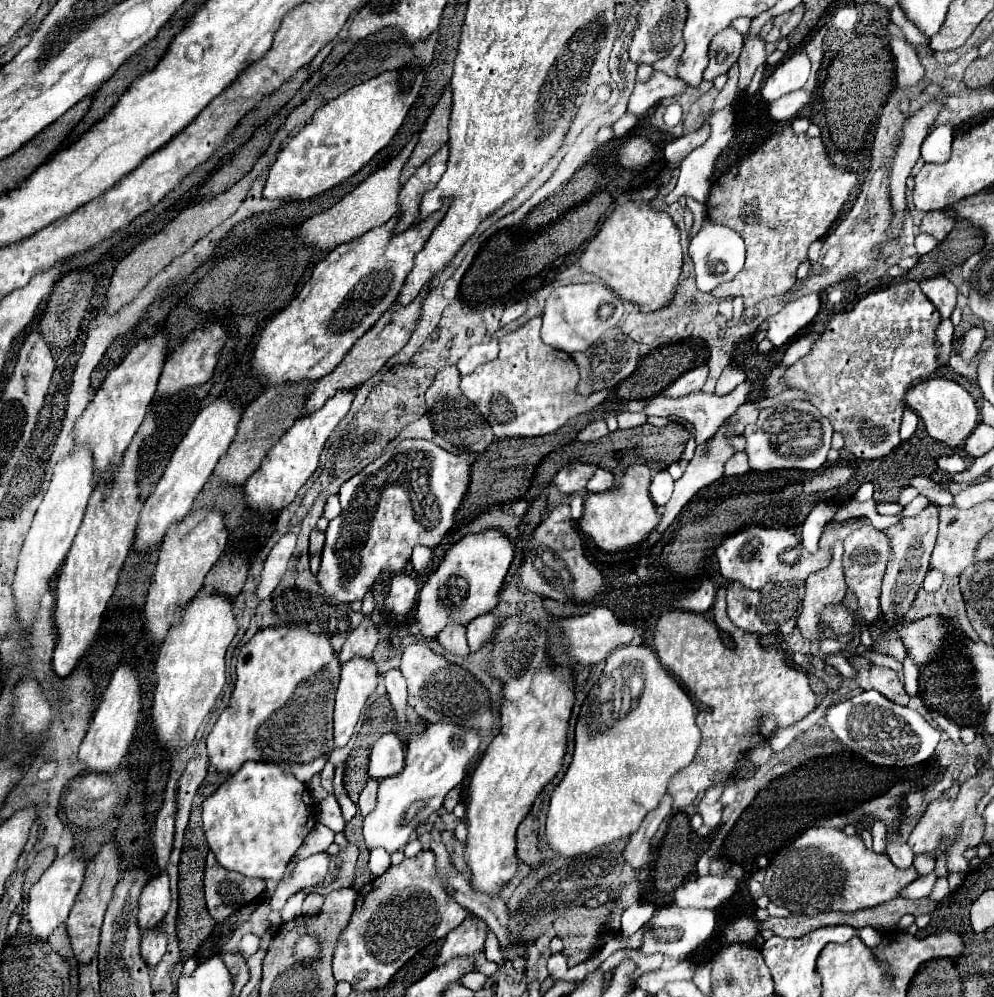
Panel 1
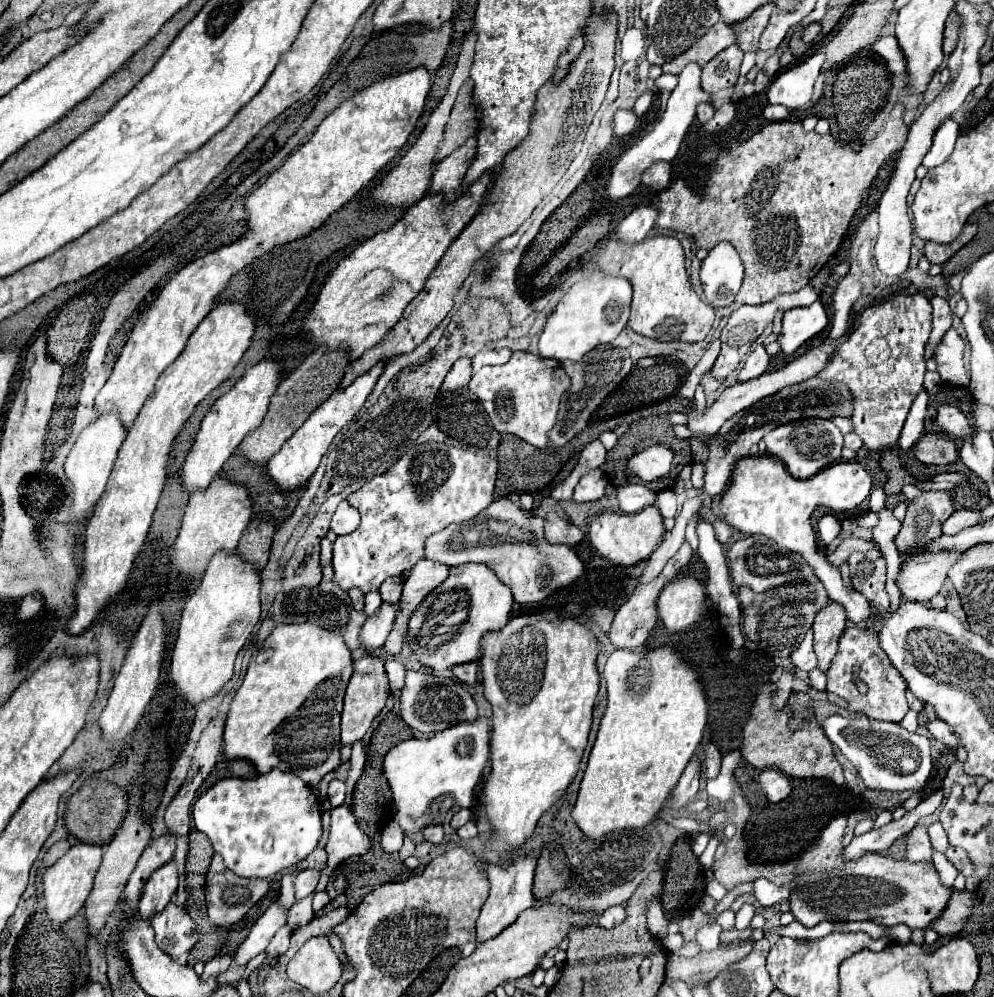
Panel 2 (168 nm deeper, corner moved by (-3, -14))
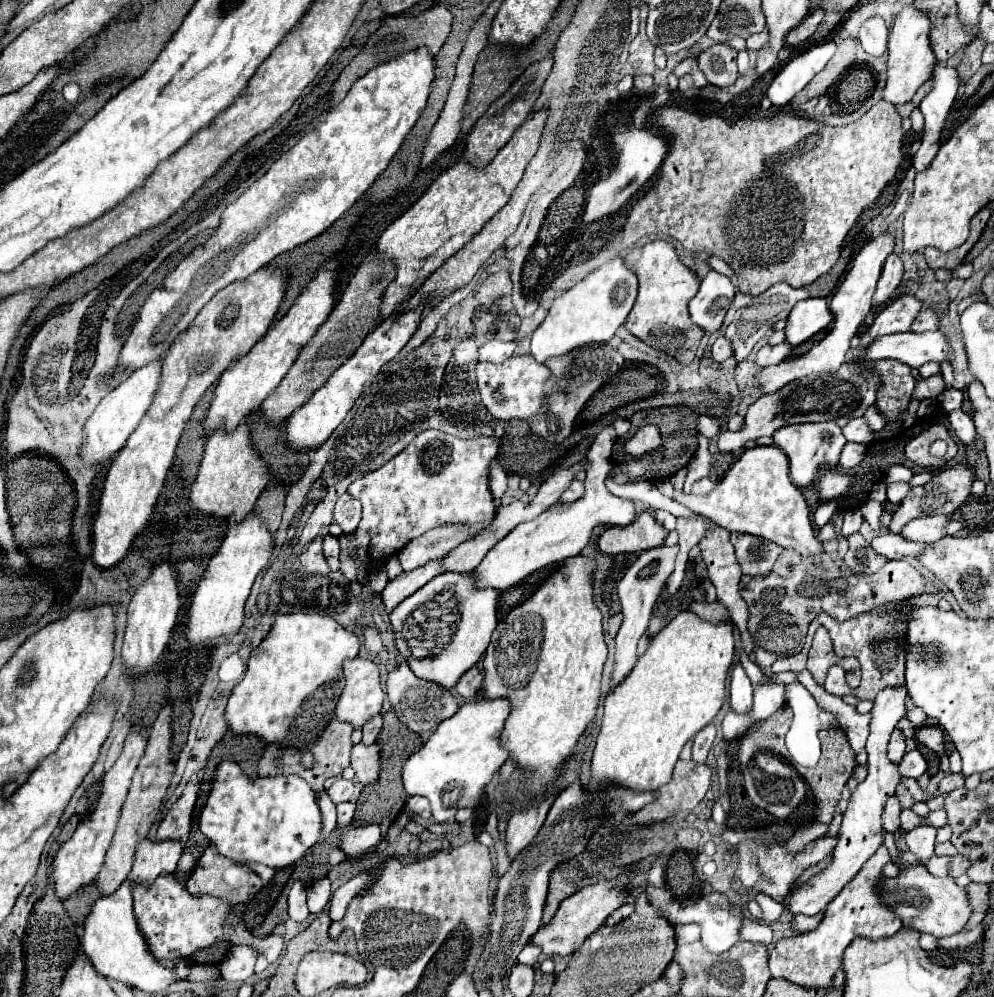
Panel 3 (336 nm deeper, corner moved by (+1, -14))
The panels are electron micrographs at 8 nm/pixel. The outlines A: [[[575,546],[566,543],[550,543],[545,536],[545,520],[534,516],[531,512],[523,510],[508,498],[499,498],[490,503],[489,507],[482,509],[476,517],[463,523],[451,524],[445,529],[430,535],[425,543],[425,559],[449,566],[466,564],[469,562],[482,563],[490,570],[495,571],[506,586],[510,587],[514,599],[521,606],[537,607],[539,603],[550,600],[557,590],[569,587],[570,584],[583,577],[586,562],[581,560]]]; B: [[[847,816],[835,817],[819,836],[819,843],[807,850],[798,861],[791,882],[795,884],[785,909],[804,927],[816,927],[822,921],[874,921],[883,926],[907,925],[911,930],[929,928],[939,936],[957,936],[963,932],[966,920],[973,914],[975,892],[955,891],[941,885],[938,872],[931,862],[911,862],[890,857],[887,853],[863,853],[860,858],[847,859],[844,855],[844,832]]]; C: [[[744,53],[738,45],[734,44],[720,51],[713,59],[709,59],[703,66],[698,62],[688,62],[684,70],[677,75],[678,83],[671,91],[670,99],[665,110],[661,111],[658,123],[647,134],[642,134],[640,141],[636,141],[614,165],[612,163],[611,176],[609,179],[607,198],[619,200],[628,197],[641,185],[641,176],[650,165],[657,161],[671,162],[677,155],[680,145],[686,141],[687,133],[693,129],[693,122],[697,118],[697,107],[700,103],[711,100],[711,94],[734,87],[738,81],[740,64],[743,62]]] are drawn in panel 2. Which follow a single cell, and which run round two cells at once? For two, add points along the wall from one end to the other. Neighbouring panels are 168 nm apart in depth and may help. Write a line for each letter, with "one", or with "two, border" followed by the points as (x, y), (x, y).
A: one
B: two, border (953, 890), (948, 902), (929, 927)
C: two, border (703, 66), (700, 75), (700, 86), (710, 94)

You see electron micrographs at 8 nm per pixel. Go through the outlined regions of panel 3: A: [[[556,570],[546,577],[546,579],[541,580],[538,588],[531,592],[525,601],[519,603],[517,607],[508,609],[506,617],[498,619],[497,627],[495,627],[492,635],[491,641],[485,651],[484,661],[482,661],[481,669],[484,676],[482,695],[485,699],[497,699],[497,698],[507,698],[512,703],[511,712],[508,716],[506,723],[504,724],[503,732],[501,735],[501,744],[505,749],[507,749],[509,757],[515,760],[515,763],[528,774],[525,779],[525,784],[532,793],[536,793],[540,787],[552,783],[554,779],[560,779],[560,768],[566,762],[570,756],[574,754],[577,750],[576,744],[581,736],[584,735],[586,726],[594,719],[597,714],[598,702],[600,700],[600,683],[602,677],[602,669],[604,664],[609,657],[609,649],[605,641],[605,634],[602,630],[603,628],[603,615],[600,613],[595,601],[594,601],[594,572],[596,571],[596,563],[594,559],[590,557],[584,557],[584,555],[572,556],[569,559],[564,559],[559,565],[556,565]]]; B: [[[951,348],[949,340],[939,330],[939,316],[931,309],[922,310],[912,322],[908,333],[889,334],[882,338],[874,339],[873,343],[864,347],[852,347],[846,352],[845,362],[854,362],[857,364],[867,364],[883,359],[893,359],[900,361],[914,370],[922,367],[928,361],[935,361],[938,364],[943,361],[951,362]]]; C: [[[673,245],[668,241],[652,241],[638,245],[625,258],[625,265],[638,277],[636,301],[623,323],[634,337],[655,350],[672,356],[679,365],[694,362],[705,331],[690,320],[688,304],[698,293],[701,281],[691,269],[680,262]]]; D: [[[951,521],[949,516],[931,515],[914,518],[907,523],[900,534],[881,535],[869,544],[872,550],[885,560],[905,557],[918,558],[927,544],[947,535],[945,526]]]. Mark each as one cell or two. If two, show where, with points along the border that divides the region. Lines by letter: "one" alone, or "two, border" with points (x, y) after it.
A: one
B: two, border (938, 330), (923, 331), (909, 331)
C: one
D: two, border (900, 534), (910, 540), (926, 544)

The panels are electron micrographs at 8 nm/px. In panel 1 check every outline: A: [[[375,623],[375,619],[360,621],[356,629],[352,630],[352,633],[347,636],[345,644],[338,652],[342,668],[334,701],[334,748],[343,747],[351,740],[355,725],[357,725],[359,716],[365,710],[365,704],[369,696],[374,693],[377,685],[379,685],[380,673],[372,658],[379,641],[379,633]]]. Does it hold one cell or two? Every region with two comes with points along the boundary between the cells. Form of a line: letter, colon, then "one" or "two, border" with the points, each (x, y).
A: two, border (371, 658), (360, 654), (355, 655), (342, 664)

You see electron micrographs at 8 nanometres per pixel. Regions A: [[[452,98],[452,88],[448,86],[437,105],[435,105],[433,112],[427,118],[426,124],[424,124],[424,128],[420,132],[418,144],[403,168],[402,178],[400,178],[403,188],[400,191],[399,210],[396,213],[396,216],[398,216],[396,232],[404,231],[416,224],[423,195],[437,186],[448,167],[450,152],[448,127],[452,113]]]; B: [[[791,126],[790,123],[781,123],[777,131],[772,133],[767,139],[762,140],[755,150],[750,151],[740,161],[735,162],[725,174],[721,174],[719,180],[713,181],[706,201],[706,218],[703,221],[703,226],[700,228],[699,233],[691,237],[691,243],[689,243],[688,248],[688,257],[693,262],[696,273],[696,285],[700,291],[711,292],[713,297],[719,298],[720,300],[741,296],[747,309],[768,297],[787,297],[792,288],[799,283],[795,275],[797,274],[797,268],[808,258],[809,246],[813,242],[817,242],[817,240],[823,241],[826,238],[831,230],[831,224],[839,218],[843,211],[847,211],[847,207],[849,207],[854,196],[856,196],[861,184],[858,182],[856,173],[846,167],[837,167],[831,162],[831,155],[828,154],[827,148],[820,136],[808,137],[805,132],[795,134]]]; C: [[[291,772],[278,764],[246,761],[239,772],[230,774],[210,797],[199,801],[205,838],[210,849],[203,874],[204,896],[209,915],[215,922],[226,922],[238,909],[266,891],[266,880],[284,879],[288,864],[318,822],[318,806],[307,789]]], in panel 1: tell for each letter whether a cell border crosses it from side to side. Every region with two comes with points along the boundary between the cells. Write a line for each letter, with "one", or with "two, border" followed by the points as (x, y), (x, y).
A: two, border (447, 144), (443, 144), (403, 184)
B: two, border (706, 218), (733, 228), (745, 245), (745, 259), (740, 271), (719, 284), (711, 293)
C: two, border (210, 849), (216, 860), (224, 868), (237, 870), (247, 876), (262, 877), (265, 880)

